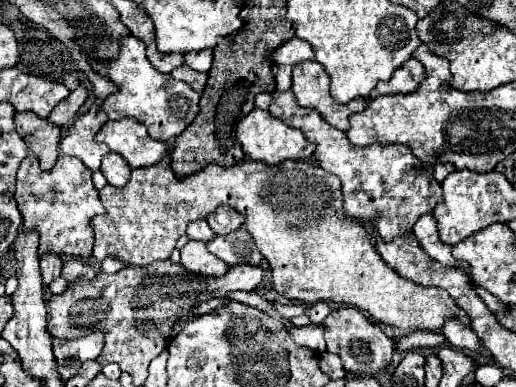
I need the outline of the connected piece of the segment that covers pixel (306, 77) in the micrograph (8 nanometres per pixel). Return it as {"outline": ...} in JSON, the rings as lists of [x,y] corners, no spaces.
{"outline":[[[299,62],[293,68],[293,84],[291,90],[301,106],[315,108],[325,122],[339,130],[349,128],[349,114],[361,112],[365,104],[361,100],[353,100],[349,104],[337,104],[337,100],[329,94],[329,74],[325,74],[319,62]]]}

